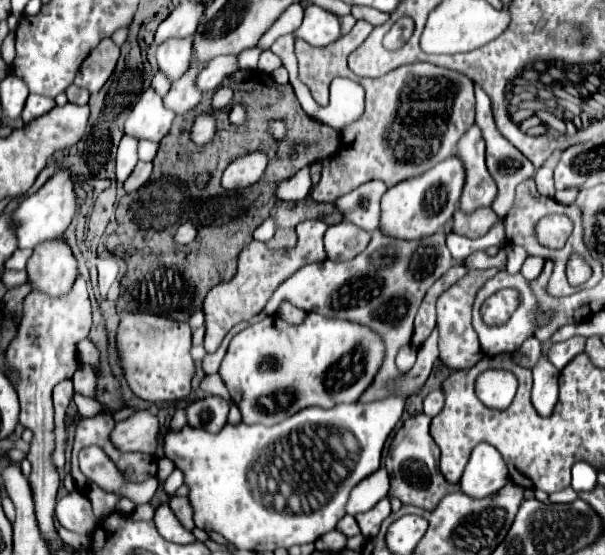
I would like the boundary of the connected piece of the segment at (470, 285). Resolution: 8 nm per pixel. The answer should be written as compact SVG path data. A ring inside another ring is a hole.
M497 268L486 269L486 271L468 271L458 283L454 283L452 289L448 289L440 299L438 299L438 332L439 332L439 358L444 365L450 369L466 369L472 367L478 359L482 359L482 351L476 331L470 323L470 311L474 303L474 295L478 287L490 279L490 275L496 275Z

